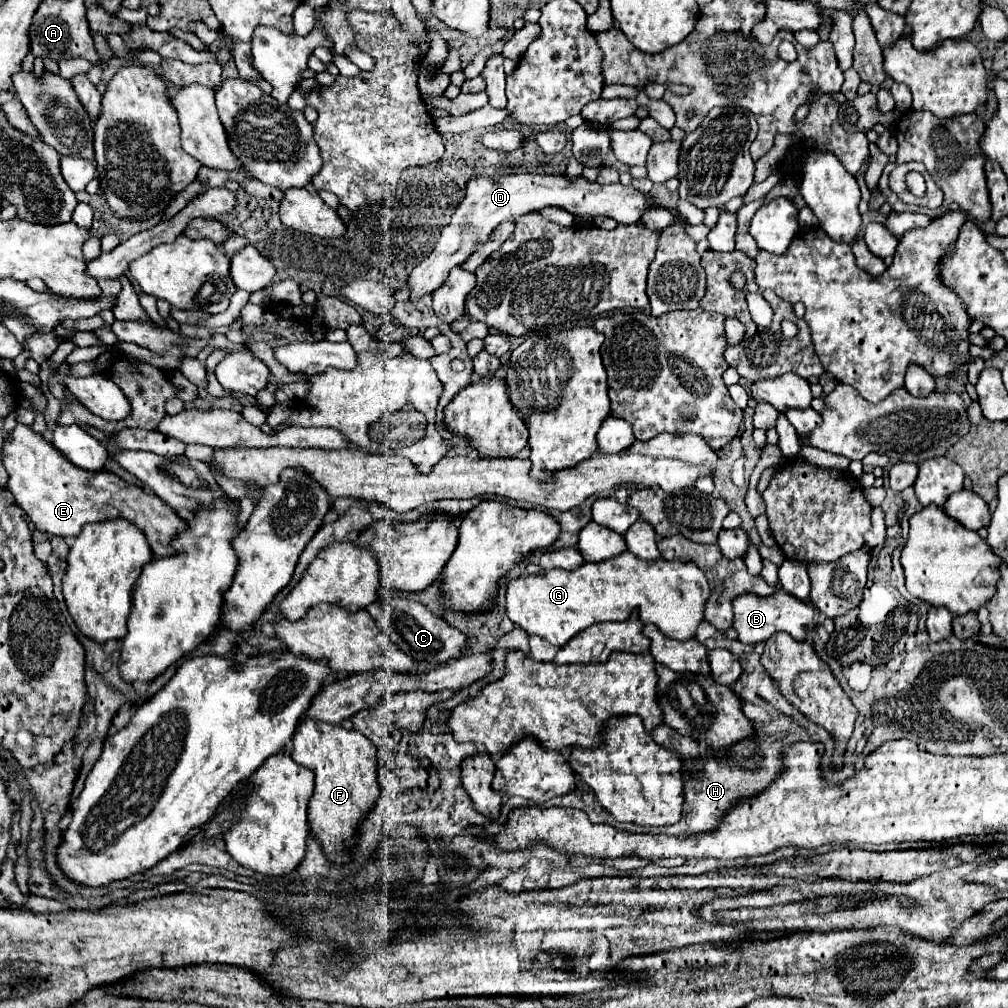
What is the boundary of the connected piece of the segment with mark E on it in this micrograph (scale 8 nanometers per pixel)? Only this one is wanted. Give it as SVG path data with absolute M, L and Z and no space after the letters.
M20 423L12 431L12 441L4 443L2 455L4 467L10 475L8 489L12 491L16 505L26 511L28 519L36 525L38 531L52 537L76 537L88 523L124 517L146 535L154 557L166 557L176 553L170 541L176 535L184 533L186 525L178 517L178 513L170 509L160 497L146 493L142 487L126 483L114 473L94 473L72 465L50 441Z

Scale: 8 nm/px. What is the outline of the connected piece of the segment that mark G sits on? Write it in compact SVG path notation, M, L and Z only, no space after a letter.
M624 551L620 557L584 563L574 571L550 569L512 579L506 593L506 613L528 635L538 635L556 647L562 647L576 633L594 623L628 619L634 607L638 607L638 615L644 623L664 623L666 637L688 641L696 637L708 599L710 585L694 561L644 561Z

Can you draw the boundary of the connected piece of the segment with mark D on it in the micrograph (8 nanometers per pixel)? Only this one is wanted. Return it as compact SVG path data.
M502 175L502 177L480 177L472 179L466 185L466 197L458 205L452 223L442 229L436 249L412 271L410 275L410 299L418 301L422 295L432 293L432 289L444 283L450 269L464 263L480 245L484 245L490 233L506 219L518 219L520 215L540 211L546 205L558 205L576 217L596 217L606 215L618 223L630 225L638 223L642 213L648 211L654 203L650 195L640 193L634 187L626 185L600 185L580 181L568 181L564 175Z

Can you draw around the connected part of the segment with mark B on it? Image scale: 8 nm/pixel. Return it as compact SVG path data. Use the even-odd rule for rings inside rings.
M780 587L770 597L756 597L754 593L744 593L744 595L736 597L736 601L732 601L732 605L734 605L734 629L738 633L738 641L748 643L748 645L764 643L778 631L786 631L796 641L802 641L808 635L808 629L812 631L816 627L814 607L788 595Z

